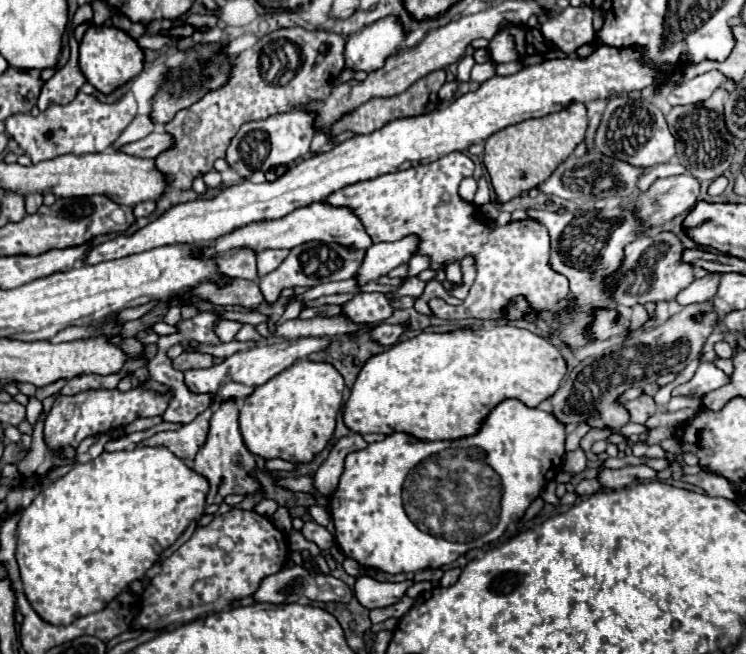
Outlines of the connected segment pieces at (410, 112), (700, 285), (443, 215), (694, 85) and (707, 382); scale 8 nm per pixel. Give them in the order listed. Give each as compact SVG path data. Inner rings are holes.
M440 69L440 71L432 71L428 73L426 77L418 79L414 85L410 85L404 93L396 95L396 97L386 97L386 99L370 99L366 103L362 103L358 109L354 109L352 113L346 113L342 115L336 123L332 123L330 127L330 133L328 133L328 139L344 133L344 131L374 131L374 129L380 129L382 125L390 123L390 121L396 121L396 119L402 119L402 117L418 117L418 115L424 115L424 113L430 113L438 103L436 99L436 93L438 89L446 83L446 71Z
M708 273L704 279L696 279L686 289L682 289L676 297L676 303L682 307L694 305L694 303L704 303L714 297L716 289L718 289L718 275Z
M450 153L428 165L386 173L382 179L368 179L366 183L352 183L350 187L342 187L342 191L330 193L324 203L332 207L348 207L360 219L372 243L400 241L408 235L416 235L418 255L426 255L430 263L462 261L464 257L474 259L476 279L468 297L474 295L476 299L466 297L460 305L450 305L444 299L432 299L429 306L438 319L474 317L496 321L510 299L524 295L540 313L532 323L544 325L546 311L570 293L568 279L556 273L550 265L550 235L546 227L534 219L494 227L480 215L480 207L476 203L458 195L462 179L470 175L474 175L472 159L462 153Z
M710 71L706 75L698 75L690 81L684 81L678 87L672 87L668 93L670 105L696 105L706 101L720 85L724 83L724 75L720 71Z
M702 363L688 383L682 383L682 385L674 387L672 397L702 399L710 391L726 385L726 381L728 381L728 377L720 369L716 369L712 363Z

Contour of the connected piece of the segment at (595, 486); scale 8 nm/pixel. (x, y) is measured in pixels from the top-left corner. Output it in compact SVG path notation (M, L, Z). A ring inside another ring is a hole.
M584 479L584 481L580 481L580 483L576 485L576 493L578 493L578 495L584 495L584 497L594 495L594 493L598 493L598 491L602 491L602 485L600 485L598 479Z

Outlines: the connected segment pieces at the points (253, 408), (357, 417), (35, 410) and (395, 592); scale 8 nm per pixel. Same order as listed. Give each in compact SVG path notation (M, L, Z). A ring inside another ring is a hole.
M298 361L284 369L244 399L239 410L242 439L256 457L284 459L290 463L310 463L332 439L336 417L344 405L344 379L328 363Z
M514 325L454 333L420 333L368 359L346 401L344 423L350 431L360 435L392 435L396 431L422 441L470 437L480 431L490 411L506 399L520 399L528 407L538 407L560 389L566 371L568 367L562 353L548 339Z
M30 399L30 403L26 405L26 417L28 417L28 421L30 421L30 425L34 427L36 423L38 423L38 417L40 417L40 413L42 413L42 405L40 405L40 401L38 399Z
M364 575L364 577L356 579L354 593L366 609L380 609L380 607L390 607L390 605L398 603L406 595L410 585L412 585L412 581L380 583L380 581Z

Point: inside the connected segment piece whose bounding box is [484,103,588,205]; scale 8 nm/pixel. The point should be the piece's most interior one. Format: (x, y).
(522, 156)

